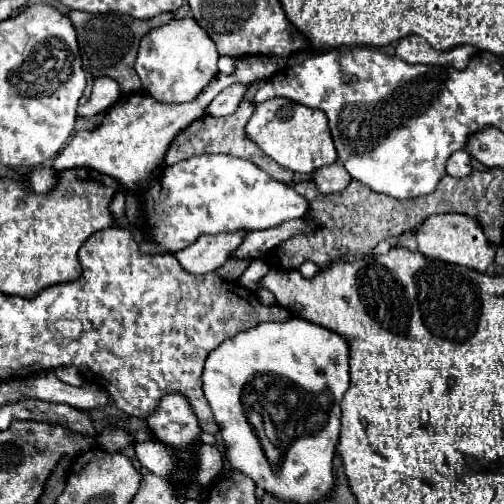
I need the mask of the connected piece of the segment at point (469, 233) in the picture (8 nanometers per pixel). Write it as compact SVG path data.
M438 214L438 216L428 216L424 224L418 226L416 230L416 240L418 240L418 252L426 256L428 260L440 260L456 266L466 266L478 272L486 272L486 268L494 262L494 250L488 244L484 232L480 226L470 216L460 216L460 214Z

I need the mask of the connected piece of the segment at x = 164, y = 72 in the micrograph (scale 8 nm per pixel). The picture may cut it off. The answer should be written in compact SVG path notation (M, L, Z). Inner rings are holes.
M194 18L172 20L166 26L148 32L140 42L140 52L136 60L136 72L142 80L142 88L156 100L164 104L192 102L208 86L208 82L218 74L218 52L210 36L196 24Z

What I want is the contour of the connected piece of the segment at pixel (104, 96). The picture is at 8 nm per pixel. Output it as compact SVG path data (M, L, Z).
M108 76L96 78L90 100L78 108L80 118L88 118L88 116L94 116L94 114L110 108L114 102L120 100L120 96L122 96L122 90L114 78L108 78Z

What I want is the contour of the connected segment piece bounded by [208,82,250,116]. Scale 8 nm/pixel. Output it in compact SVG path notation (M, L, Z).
M232 84L226 90L222 90L208 106L208 114L212 116L228 116L232 112L236 112L236 108L240 106L240 102L244 100L244 94L248 92L250 84Z

